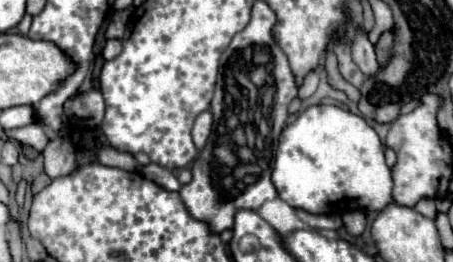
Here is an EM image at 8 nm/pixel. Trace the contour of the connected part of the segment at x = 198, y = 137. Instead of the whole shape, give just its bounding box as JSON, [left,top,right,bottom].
[193,111,213,151]

